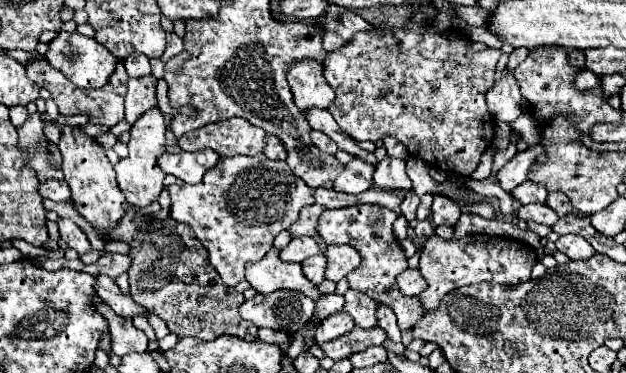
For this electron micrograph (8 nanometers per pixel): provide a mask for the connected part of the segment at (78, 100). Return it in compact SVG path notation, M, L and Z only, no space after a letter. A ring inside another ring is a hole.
M40 60L38 64L28 68L28 78L38 84L40 88L46 88L52 94L52 100L58 106L58 112L62 116L74 116L74 114L86 114L90 118L90 124L102 124L112 128L114 124L118 124L124 118L124 96L126 96L126 82L128 82L128 74L126 68L122 66L122 62L118 62L114 74L110 76L110 82L102 88L96 90L82 90L78 86L74 86L60 70L54 70L54 66L50 66L46 60Z

